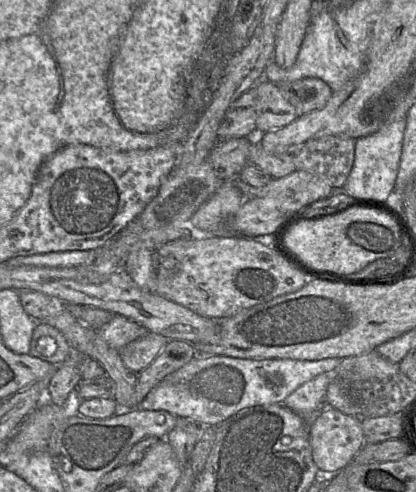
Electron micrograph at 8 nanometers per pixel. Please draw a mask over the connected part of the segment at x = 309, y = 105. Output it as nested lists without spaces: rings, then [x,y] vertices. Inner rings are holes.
[[[316,77],[283,81],[278,86],[299,115],[324,107],[333,94],[330,86]]]

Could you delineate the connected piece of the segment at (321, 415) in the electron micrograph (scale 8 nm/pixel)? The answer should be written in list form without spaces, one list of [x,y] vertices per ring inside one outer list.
[[[323,406],[322,410],[316,413],[316,417],[309,421],[309,424],[313,460],[323,474],[336,474],[344,469],[352,462],[365,444],[361,418],[347,415],[331,406]]]

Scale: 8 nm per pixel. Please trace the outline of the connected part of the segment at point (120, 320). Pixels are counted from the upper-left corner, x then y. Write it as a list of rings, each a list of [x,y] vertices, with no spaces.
[[[119,314],[113,315],[108,323],[94,330],[110,347],[117,351],[148,333],[145,327]]]

